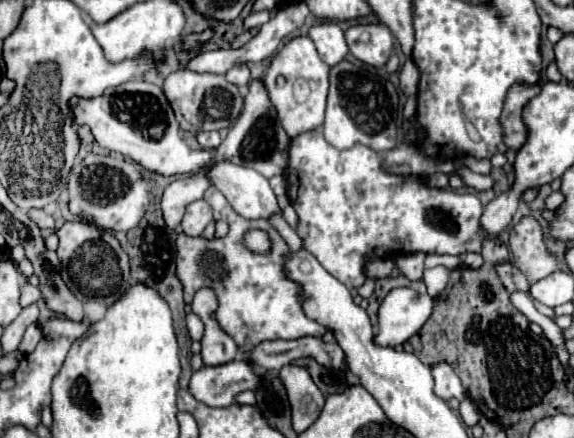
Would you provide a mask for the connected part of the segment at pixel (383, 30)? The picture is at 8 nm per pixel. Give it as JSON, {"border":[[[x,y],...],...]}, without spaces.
{"border":[[[365,24],[347,30],[349,52],[371,66],[385,66],[393,50],[393,34],[385,24]]]}

